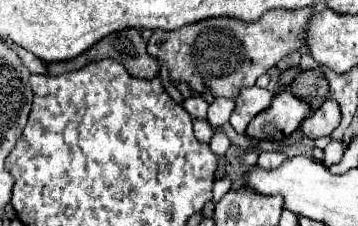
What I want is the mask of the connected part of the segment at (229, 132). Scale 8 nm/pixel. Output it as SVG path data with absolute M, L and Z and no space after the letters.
M227 123L227 125L221 125L221 127L213 127L213 131L215 133L225 133L227 137L229 137L229 141L233 143L233 145L237 145L239 149L255 149L255 141L251 141L247 135L237 135L235 133L235 129L231 129L231 123Z

